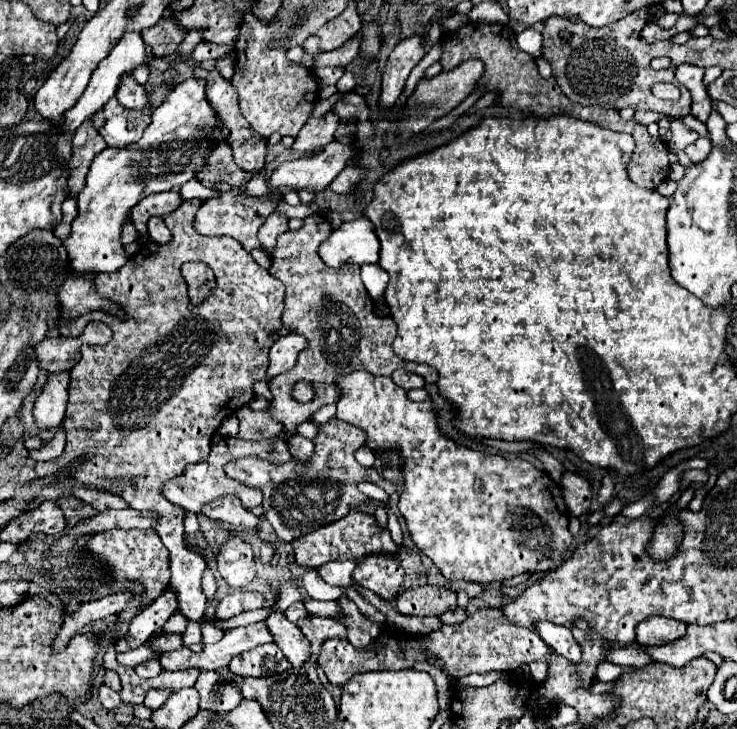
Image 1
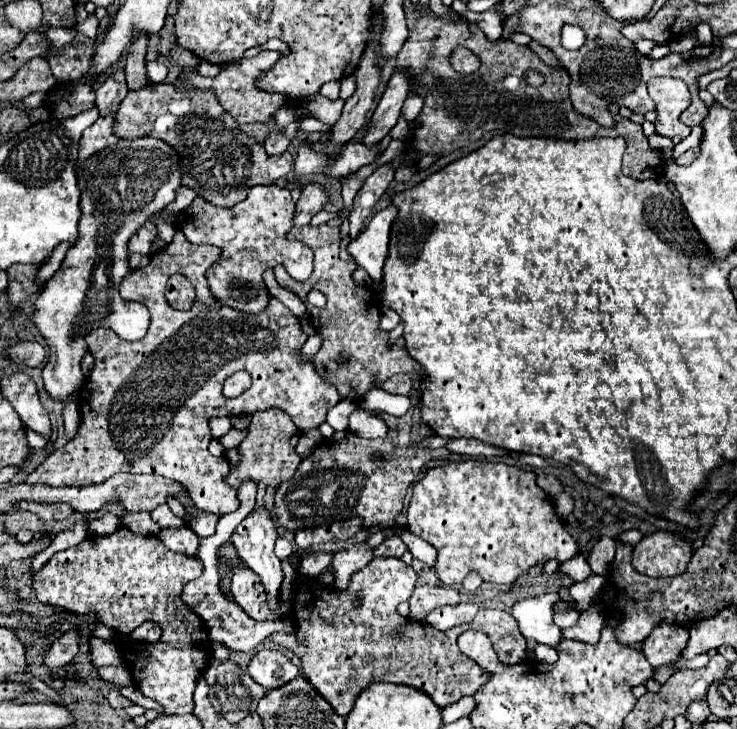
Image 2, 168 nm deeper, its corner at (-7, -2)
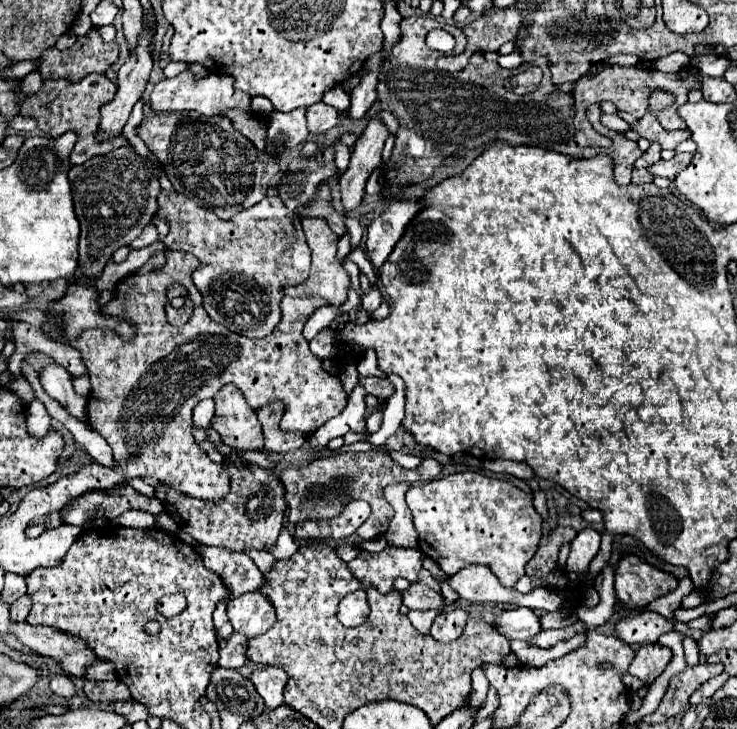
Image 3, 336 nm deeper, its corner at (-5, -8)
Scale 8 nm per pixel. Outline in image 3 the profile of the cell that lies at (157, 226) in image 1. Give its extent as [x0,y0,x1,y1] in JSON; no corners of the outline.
[131,223,159,249]

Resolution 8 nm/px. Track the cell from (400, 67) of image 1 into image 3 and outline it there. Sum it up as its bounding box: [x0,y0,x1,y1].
[341,113,389,211]

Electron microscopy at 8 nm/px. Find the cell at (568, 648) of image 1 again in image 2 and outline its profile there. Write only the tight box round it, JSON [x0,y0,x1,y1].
[511,591,561,647]

